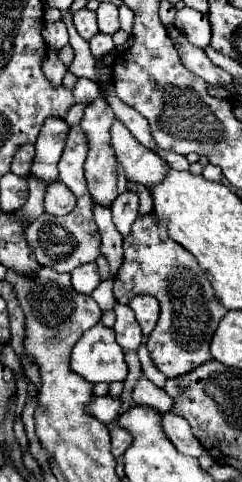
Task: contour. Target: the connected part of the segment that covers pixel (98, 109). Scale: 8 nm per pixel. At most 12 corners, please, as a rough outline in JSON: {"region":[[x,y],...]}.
{"region":[[107,100],[87,104],[81,128],[89,140],[85,178],[95,202],[117,198],[111,146],[115,114]]}

